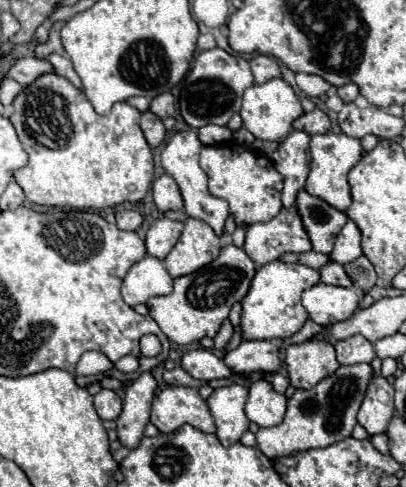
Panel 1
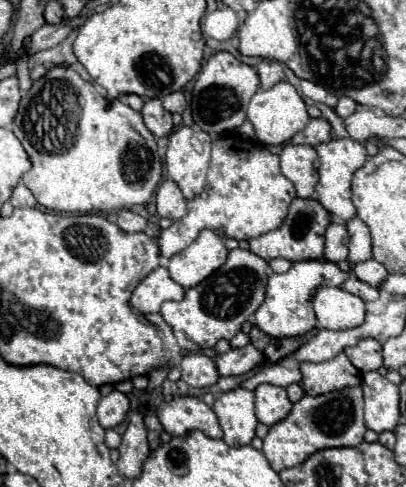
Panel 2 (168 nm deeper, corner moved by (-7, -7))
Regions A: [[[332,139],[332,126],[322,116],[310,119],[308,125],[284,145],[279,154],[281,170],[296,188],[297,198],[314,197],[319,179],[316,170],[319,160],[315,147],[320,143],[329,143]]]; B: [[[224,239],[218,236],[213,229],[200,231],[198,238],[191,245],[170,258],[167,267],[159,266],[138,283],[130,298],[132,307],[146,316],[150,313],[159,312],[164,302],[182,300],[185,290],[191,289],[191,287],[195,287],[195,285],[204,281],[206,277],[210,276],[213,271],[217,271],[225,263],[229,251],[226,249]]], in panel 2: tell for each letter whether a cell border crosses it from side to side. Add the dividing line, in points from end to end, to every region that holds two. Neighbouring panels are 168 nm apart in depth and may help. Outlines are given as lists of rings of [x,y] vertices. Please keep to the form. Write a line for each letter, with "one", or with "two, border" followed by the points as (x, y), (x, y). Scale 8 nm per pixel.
A: two, border (291, 143), (307, 143), (314, 148)
B: two, border (167, 267), (169, 276), (185, 289)

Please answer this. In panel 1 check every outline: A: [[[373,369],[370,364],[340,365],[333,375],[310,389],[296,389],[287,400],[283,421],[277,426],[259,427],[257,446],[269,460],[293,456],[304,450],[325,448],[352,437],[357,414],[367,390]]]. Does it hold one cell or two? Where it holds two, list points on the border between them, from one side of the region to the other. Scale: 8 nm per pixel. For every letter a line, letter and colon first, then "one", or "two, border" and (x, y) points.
A: one

